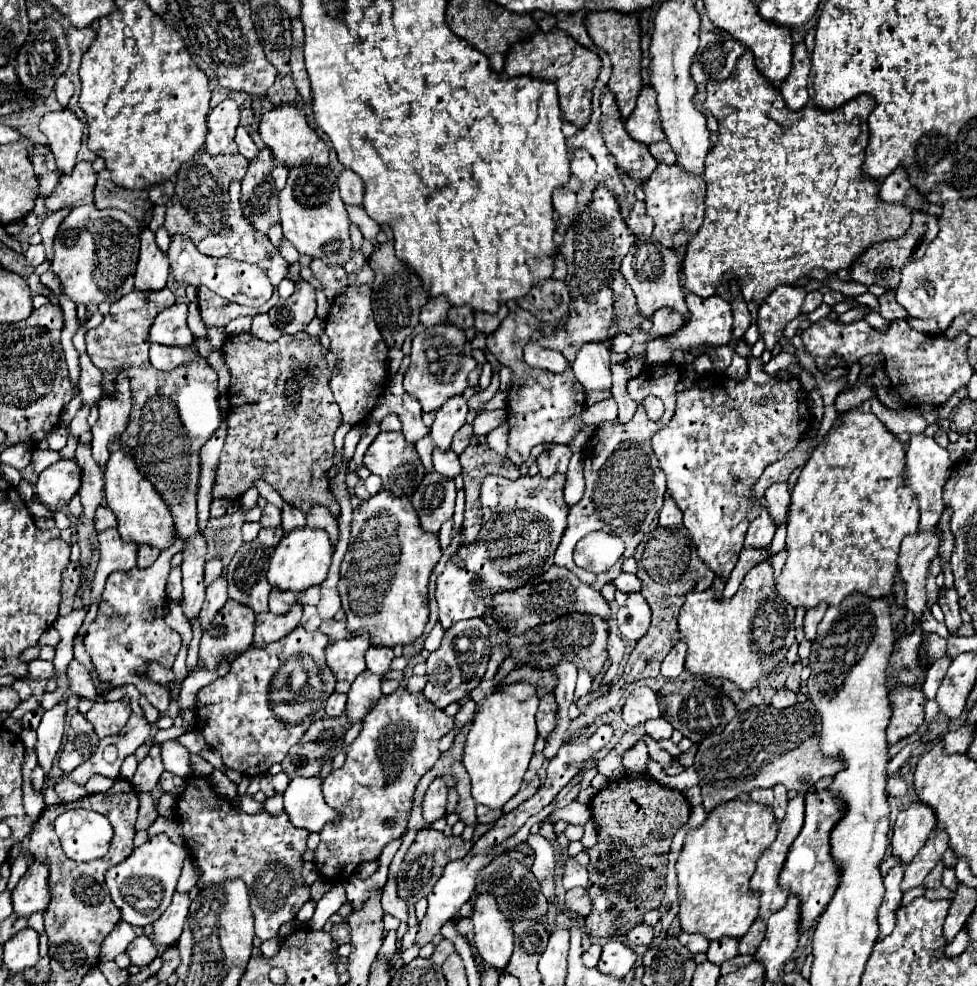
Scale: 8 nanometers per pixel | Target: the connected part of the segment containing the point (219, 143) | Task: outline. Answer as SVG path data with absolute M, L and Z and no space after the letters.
M234 100L220 102L208 116L208 138L206 138L206 152L210 156L218 154L236 154L234 132L238 126L238 106Z

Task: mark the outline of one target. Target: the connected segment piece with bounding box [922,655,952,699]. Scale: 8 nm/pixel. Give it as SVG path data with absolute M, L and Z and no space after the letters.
M944 656L937 660L928 668L926 680L923 684L922 691L926 699L934 699L936 692L951 664L952 660L949 656Z

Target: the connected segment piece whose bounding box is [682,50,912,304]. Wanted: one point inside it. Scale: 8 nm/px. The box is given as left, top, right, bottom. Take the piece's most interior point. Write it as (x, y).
(785, 191)

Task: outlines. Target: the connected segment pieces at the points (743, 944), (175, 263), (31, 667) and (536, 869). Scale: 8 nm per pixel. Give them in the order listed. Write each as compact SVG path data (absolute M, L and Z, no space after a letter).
M756 920L750 930L738 940L738 954L756 954L756 948L760 946L764 938L764 928L766 924L762 920Z
M186 236L172 238L168 258L170 258L172 276L176 278L180 286L196 286L196 288L207 286L227 300L244 304L244 306L262 306L272 296L272 284L258 266L236 262L232 258L208 258L202 252L198 252L198 248Z
M40 658L28 662L28 676L26 676L26 680L46 680L52 674L54 674L52 662L44 662Z
M530 834L528 836L528 846L534 850L534 864L532 864L532 872L540 882L540 890L548 900L554 900L558 904L558 896L554 890L554 850L550 846L550 842L546 838L542 838L540 834Z

